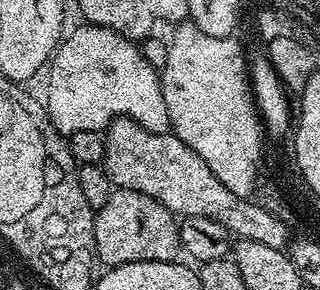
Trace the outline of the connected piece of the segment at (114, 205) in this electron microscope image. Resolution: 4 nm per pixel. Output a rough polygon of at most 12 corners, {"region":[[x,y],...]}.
{"region":[[113,188],[94,213],[104,267],[175,261],[174,214]]}

